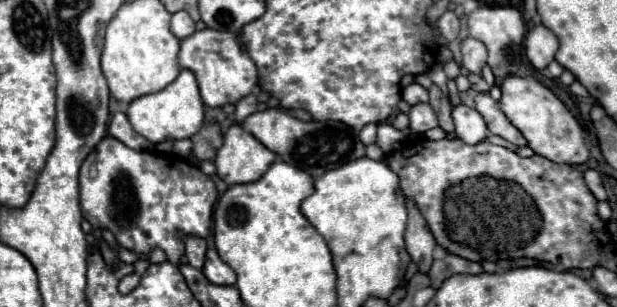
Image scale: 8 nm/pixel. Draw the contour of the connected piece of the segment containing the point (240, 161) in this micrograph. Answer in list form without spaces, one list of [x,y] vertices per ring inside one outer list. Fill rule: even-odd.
[[[232,125],[224,135],[224,145],[218,149],[214,165],[216,173],[228,185],[256,181],[274,163],[276,155],[270,153],[254,135],[246,133],[240,125]]]

